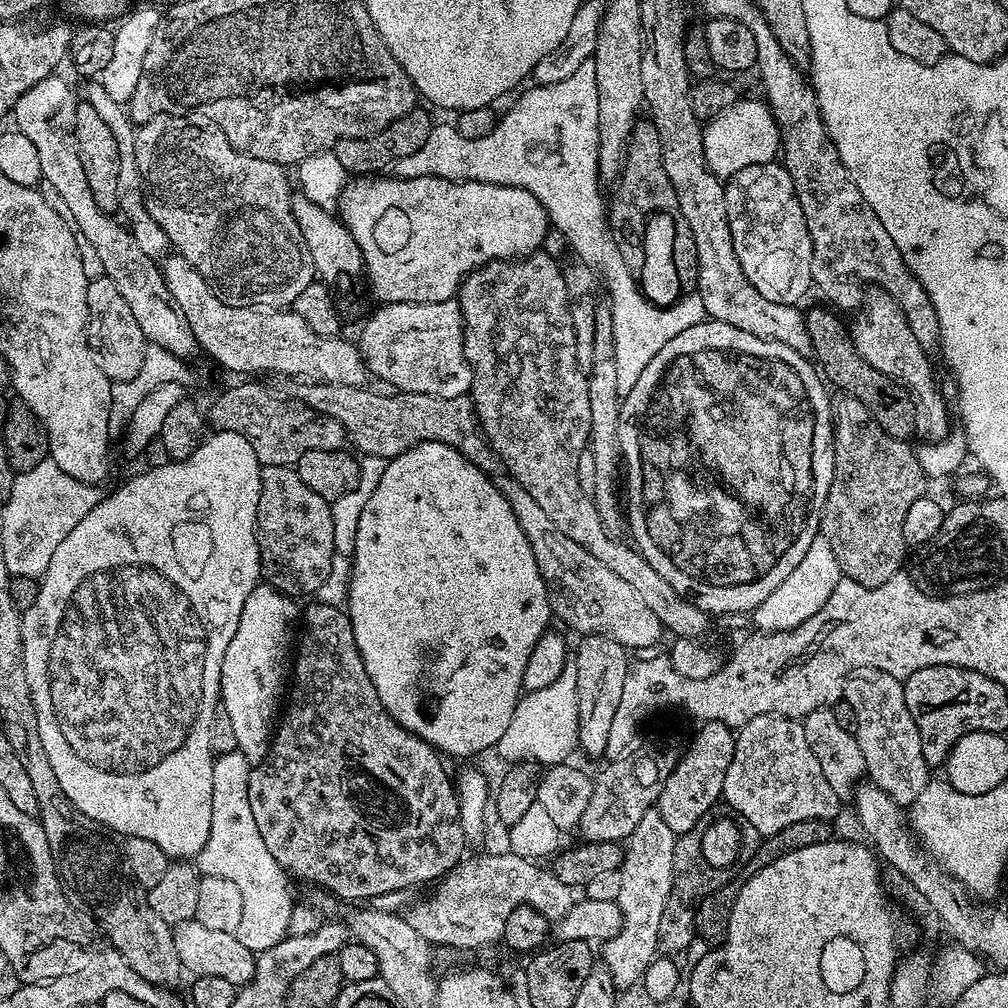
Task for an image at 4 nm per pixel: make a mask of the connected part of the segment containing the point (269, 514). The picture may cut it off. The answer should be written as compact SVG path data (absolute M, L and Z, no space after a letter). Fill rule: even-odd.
M265 464L260 469L256 541L263 583L293 598L311 597L322 586L326 574L330 574L330 562L337 555L332 505L302 482L295 467Z

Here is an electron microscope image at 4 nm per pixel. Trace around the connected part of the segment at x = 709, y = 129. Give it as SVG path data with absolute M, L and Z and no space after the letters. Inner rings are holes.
M738 98L734 105L707 121L703 129L703 150L708 168L722 180L727 180L746 166L771 163L782 146L779 124L763 99Z

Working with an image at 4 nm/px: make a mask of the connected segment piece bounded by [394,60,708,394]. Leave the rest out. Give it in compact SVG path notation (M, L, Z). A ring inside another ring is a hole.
M587 60L582 62L582 66L578 66L578 70L574 70L574 74L570 74L570 78L566 78L563 82L554 82L553 84L536 84L532 88L525 87L520 97L505 110L497 119L494 130L490 130L490 134L482 134L482 138L462 138L462 134L458 134L458 130L451 124L433 123L430 134L426 137L426 142L422 142L422 147L414 150L414 154L409 154L406 158L402 158L394 166L395 175L400 179L418 178L419 176L437 176L438 178L446 178L447 180L469 180L470 182L482 182L483 184L501 184L502 186L514 186L522 190L530 190L530 194L534 194L534 198L538 198L538 202L542 202L542 206L546 210L551 227L556 228L564 235L564 240L570 247L576 251L576 256L588 268L597 268L600 276L604 279L604 288L608 291L606 296L607 303L612 306L612 321L614 322L614 362L618 362L618 390L623 394L634 390L634 382L638 382L638 377L642 375L642 370L650 362L650 358L654 358L654 354L658 354L658 350L662 350L662 346L666 346L666 342L670 342L670 338L678 338L678 334L682 334L682 330L690 330L690 326L698 326L704 323L708 316L706 306L702 306L702 298L699 294L685 294L671 304L668 308L658 308L652 304L647 298L640 293L636 280L632 276L631 270L626 266L626 262L622 258L622 254L618 250L616 240L612 237L612 230L608 223L606 215L606 200L604 204L604 196L600 193L602 187L600 179L600 171L598 170L598 74L594 74L594 62Z

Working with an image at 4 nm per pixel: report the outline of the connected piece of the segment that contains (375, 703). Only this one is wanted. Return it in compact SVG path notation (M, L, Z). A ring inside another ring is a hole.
M312 602L305 612L303 609L302 623L298 628L298 647L294 652L294 667L290 672L290 695L276 725L272 747L268 749L264 761L253 767L248 787L250 810L254 814L258 834L262 834L262 842L266 842L266 850L274 854L276 861L293 877L296 875L300 880L309 880L310 883L333 892L342 900L372 902L375 901L372 900L375 896L388 896L391 892L402 891L403 888L416 888L419 884L430 883L431 885L439 881L451 868L455 868L460 863L465 855L464 848L466 849L462 822L458 814L456 785L453 777L451 775L448 777L443 762L445 763L441 753L414 733L407 732L382 706L378 698L378 690L374 690L374 682L370 682L370 674L366 674L366 666L362 666L362 658L356 649L352 623L347 611L344 608L326 606L319 602Z

